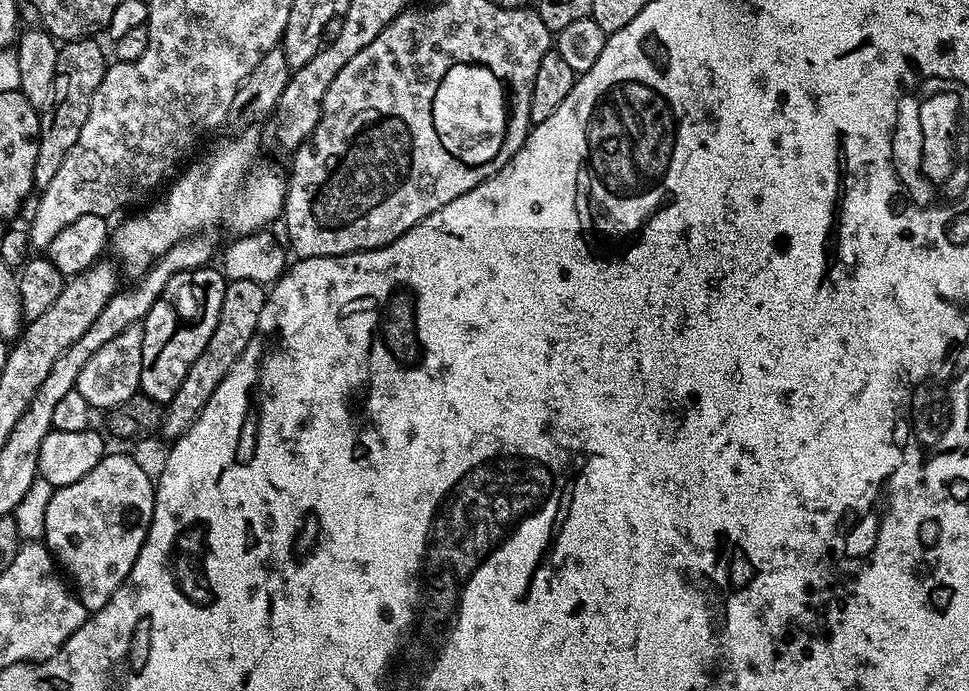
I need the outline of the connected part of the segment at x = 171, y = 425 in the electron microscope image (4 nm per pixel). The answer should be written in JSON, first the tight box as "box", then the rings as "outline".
{"box":[163,280,266,438],"outline":[[[228,280],[222,294],[222,310],[218,310],[218,326],[214,326],[214,334],[210,334],[210,342],[206,342],[206,350],[194,358],[194,366],[186,370],[186,378],[182,386],[178,386],[178,394],[166,406],[163,435],[175,438],[182,435],[202,414],[206,402],[218,390],[222,378],[230,374],[234,362],[246,350],[250,338],[254,338],[254,330],[258,330],[258,318],[262,318],[262,306],[266,295],[265,285],[250,281]]]}

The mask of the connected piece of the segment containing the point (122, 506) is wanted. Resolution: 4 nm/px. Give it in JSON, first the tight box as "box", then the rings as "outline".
{"box":[42,451,155,614],"outline":[[[112,451],[101,458],[98,466],[94,466],[94,470],[86,474],[86,478],[78,478],[78,482],[70,486],[55,489],[50,504],[46,506],[42,540],[47,544],[48,551],[52,553],[57,565],[74,585],[74,591],[82,606],[90,614],[102,610],[102,606],[110,602],[114,590],[118,590],[118,586],[122,586],[122,582],[130,574],[138,558],[138,550],[142,550],[142,542],[148,533],[155,501],[154,480],[153,477],[148,477],[147,470],[134,457]]]}

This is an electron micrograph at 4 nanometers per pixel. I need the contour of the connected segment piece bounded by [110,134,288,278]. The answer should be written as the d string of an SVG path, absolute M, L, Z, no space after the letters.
M240 134L237 140L232 140L229 142L225 148L220 148L216 153L212 156L212 161L209 162L208 165L205 166L204 172L200 168L192 168L189 170L185 176L180 176L176 181L172 184L172 189L168 192L168 197L165 200L156 200L152 205L149 206L145 212L140 212L137 216L132 216L129 220L124 220L120 225L115 225L114 231L110 236L110 252L113 252L114 255L117 256L115 259L118 261L118 268L121 273L124 272L128 276L132 276L131 278L139 278L144 275L145 272L148 271L149 268L152 267L153 264L156 263L157 260L160 259L161 256L166 254L166 250L170 250L175 244L178 243L179 240L185 240L187 236L193 234L203 233L205 230L211 229L208 228L211 224L216 224L220 220L220 224L224 228L229 228L232 231L231 235L233 237L238 236L248 236L251 232L258 232L264 229L267 229L269 225L273 223L283 213L284 210L284 195L288 192L288 181L286 179L285 173L280 173L278 169L275 168L272 164L252 164L256 160L256 144L254 141L248 137L248 134Z

